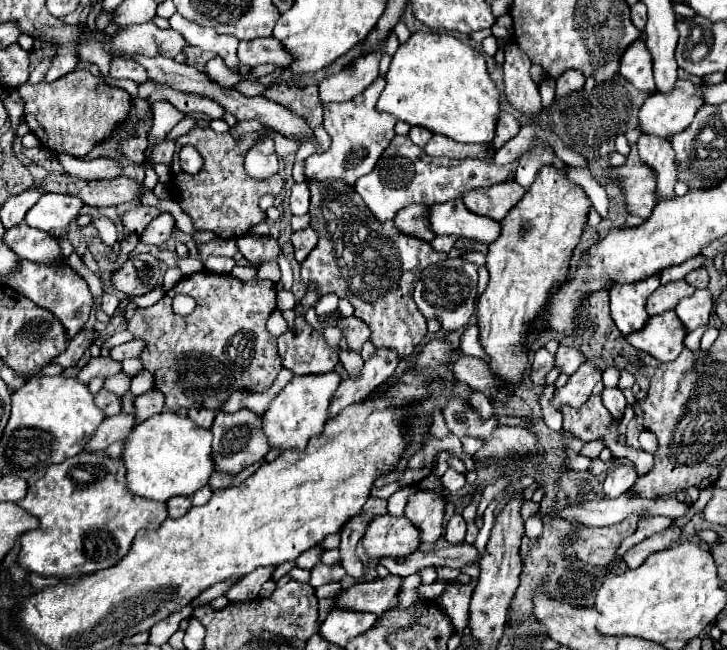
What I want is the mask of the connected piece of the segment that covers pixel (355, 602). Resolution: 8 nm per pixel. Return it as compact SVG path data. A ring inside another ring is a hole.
M397 575L355 583L353 587L337 593L333 609L369 611L379 615L395 605L395 595L399 591L399 585L401 585L401 577Z

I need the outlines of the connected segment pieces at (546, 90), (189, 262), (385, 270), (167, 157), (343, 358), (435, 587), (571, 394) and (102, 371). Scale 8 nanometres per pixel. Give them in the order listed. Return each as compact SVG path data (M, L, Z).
M546 78L539 84L539 93L543 108L548 108L555 98L556 81Z
M191 257L191 259L177 259L175 265L179 267L179 271L183 275L189 275L189 273L195 273L195 271L203 269L203 263L199 259L195 259L195 257Z
M309 183L311 189L311 227L317 229L319 243L309 253L309 257L301 263L301 281L305 287L315 283L315 291L319 297L335 293L339 299L345 299L353 305L355 317L363 319L371 327L371 343L379 349L395 349L399 359L413 357L415 349L427 335L427 319L413 307L411 293L413 285L421 275L421 269L447 259L447 253L437 253L429 243L421 243L419 239L409 239L409 235L395 235L393 223L377 223L353 187L345 187L345 183L333 183L333 187L325 187L325 183Z
M167 139L165 143L159 143L151 153L151 163L165 163L167 167L171 167L173 151L175 151L175 141L173 139Z
M339 349L337 351L337 355L339 355L339 361L343 363L343 367L345 367L345 371L349 373L349 377L359 377L361 375L361 367L363 367L363 357L359 355L359 353L351 353L351 351L345 351L345 349Z
M435 581L431 585L419 585L419 595L421 597L439 597L443 591L445 591L447 583L443 581Z
M583 363L567 381L567 385L559 387L551 399L551 405L559 409L561 405L571 405L571 407L581 407L591 395L591 389L595 383L601 381L601 371L597 371L591 363Z
M97 357L97 359L91 359L83 369L79 369L77 373L77 379L85 385L89 385L91 379L99 377L99 379L111 379L113 375L117 375L121 369L121 365L109 357Z

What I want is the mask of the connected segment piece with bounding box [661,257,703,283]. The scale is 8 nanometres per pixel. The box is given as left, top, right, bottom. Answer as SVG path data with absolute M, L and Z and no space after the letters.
M693 257L681 265L673 265L673 267L667 267L661 271L661 283L669 283L669 281L677 281L677 279L683 279L689 271L697 269L703 265L703 259L701 257Z

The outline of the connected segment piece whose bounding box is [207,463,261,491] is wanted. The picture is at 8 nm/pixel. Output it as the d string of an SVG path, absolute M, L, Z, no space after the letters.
M255 463L255 465L247 467L245 471L241 471L241 473L235 475L235 477L233 477L233 475L227 475L227 473L221 473L221 471L215 471L215 473L211 473L207 485L209 485L213 491L217 491L217 489L227 489L227 487L233 487L233 485L239 485L239 483L245 481L255 469L259 469L259 465L261 465L261 463Z

